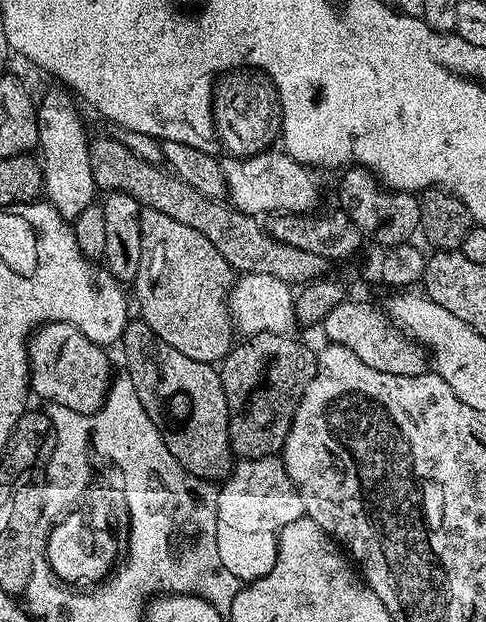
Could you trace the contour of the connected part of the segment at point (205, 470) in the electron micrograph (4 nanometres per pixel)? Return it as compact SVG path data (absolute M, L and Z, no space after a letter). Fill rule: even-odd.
M142 321L128 322L123 330L122 347L123 355L127 358L125 374L133 381L133 389L145 413L149 413L153 425L159 427L169 453L173 453L173 457L187 470L188 475L196 475L198 479L208 481L226 479L231 474L233 456L229 441L229 405L219 371L212 364L193 361L185 357L185 353L177 353L173 345L161 341L152 327Z

